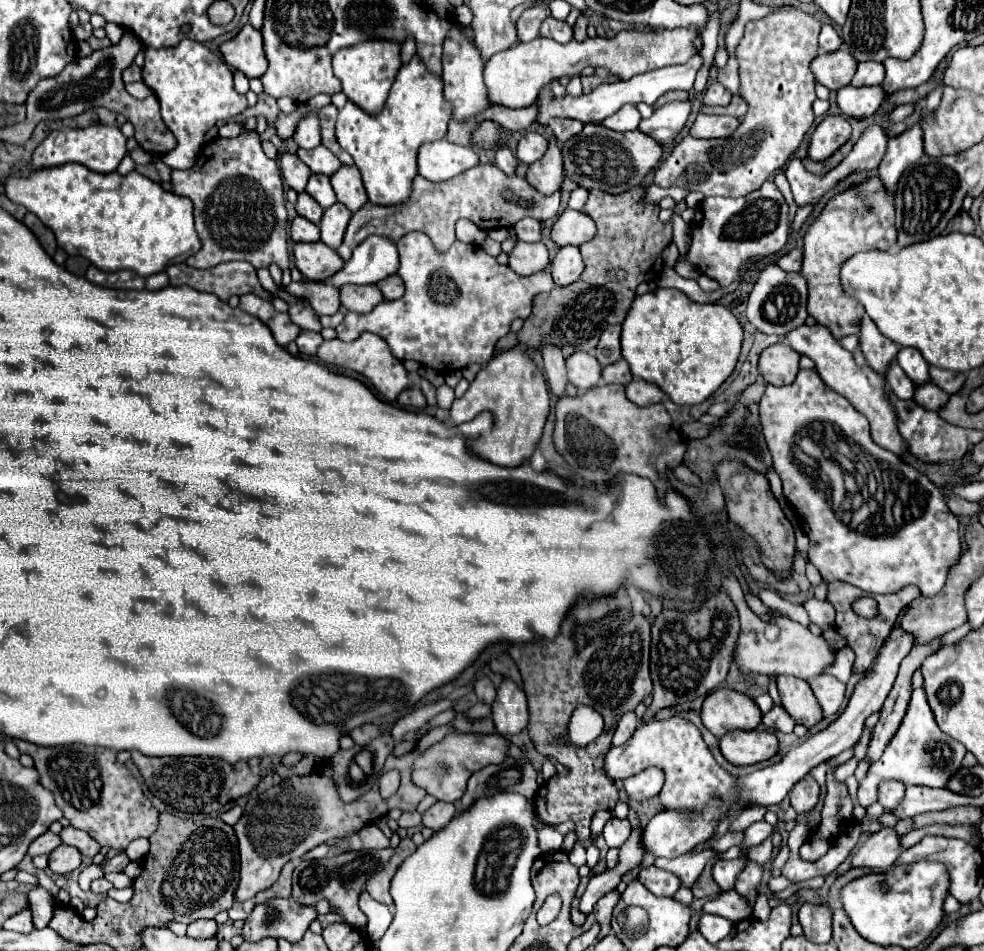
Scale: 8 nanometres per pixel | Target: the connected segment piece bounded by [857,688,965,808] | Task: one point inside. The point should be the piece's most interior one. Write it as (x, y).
(919, 753)

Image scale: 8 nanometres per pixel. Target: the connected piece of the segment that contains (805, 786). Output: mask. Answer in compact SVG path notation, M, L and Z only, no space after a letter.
M807 776L807 780L801 780L793 786L793 790L789 792L789 798L797 814L807 814L815 808L819 800L819 784L811 776Z

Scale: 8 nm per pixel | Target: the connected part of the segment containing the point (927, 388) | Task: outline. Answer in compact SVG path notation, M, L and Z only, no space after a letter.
M929 382L929 384L921 384L921 388L915 388L913 400L927 410L939 410L949 400L949 396L945 392L941 392L941 388L937 388L937 384Z

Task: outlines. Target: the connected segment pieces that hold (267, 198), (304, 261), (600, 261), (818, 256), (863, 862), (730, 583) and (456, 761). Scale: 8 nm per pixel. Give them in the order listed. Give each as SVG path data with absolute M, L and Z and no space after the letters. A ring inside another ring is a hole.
M241 130L237 138L221 138L207 142L197 164L189 170L171 172L173 192L187 196L193 202L195 230L201 240L201 250L195 256L187 258L187 264L193 268L211 268L229 260L247 260L257 270L267 268L271 262L279 264L281 270L289 266L287 252L287 208L283 194L283 180L277 160L271 160L261 150L261 140L255 130Z
M321 241L295 243L295 264L313 282L325 282L345 266L339 254Z
M637 186L623 194L605 194L601 190L589 190L589 200L583 208L595 224L597 232L593 240L581 246L585 270L581 278L569 286L553 288L549 294L537 294L533 300L533 312L519 330L519 342L529 346L539 346L543 334L547 334L553 344L561 346L563 356L581 350L591 352L603 328L609 324L621 324L625 312L629 310L635 290L641 282L657 280L663 270L661 252L673 240L671 222L661 222L657 218L657 206L641 206L639 200L645 188Z
M879 178L865 180L861 184L849 186L845 192L833 196L821 214L813 220L805 234L803 244L803 266L801 274L809 286L809 304L807 312L819 324L831 330L831 334L841 340L849 334L859 334L861 316L865 314L863 306L851 300L839 282L841 264L861 250L891 250L897 244L897 228L895 228L895 208L893 208L893 192L885 198L873 198L869 194L885 192Z
M883 828L859 848L851 866L865 866L885 872L895 864L901 852L901 836L893 828Z
M725 574L723 578L723 588L733 600L737 612L739 612L739 622L741 622L741 632L739 640L735 644L731 662L737 666L739 674L743 676L757 676L757 674L767 674L767 676L797 676L803 680L811 680L813 676L821 674L821 670L835 660L835 650L823 640L823 636L815 636L809 632L809 628L789 620L789 618L771 618L771 622L763 622L757 614L751 612L743 598L743 590L737 582L735 576ZM771 628L777 628L777 634L771 634Z
M449 734L441 742L433 744L429 750L425 750L419 760L413 766L413 782L427 790L427 794L435 796L443 802L457 802L463 792L469 776L475 770L481 770L489 764L501 764L509 756L511 742L503 738L501 734Z

